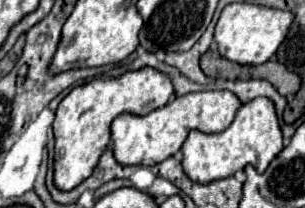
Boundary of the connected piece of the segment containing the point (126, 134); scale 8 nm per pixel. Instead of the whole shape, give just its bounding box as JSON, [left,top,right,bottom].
[111,90,241,166]

